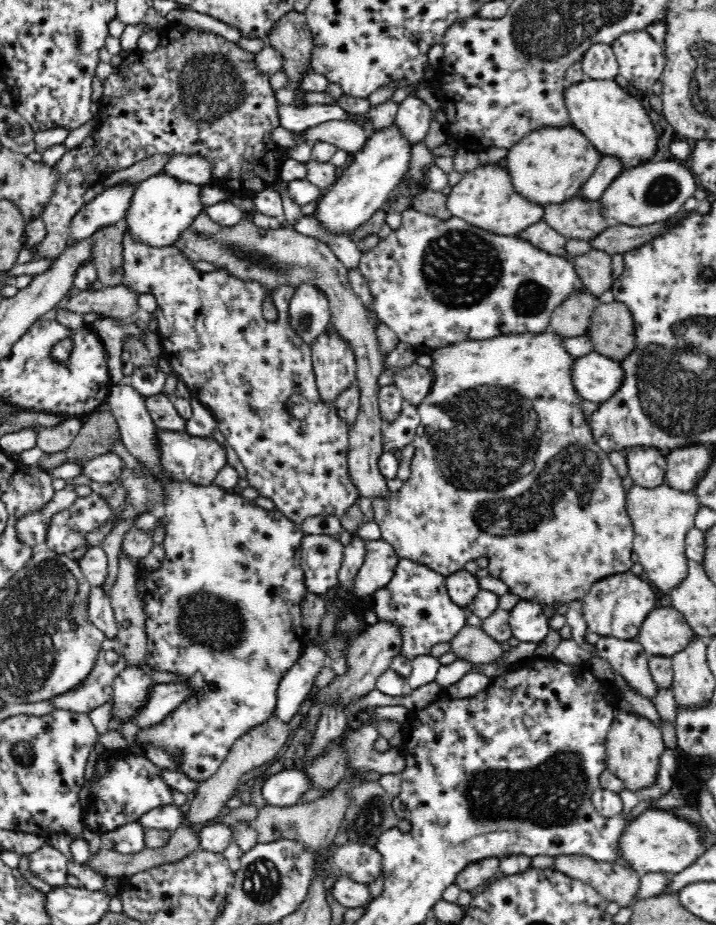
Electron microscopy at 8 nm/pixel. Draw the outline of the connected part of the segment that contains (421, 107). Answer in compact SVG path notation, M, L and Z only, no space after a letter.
M412 93L398 105L394 123L413 145L425 140L433 119L430 106Z

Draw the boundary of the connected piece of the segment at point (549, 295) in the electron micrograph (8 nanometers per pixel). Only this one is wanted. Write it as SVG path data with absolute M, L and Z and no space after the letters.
M407 208L401 212L402 224L398 229L393 230L386 238L380 239L376 247L364 252L359 260L359 269L369 286L373 298L373 312L377 320L389 326L399 338L399 342L408 344L423 344L428 348L442 348L452 346L464 340L486 340L502 335L517 335L526 331L539 333L548 330L549 322L555 308L558 308L570 294L576 290L586 292L586 285L582 284L580 275L575 271L573 261L564 256L551 255L541 248L536 248L531 242L518 236L504 236L494 234L482 228L476 228L473 224L458 217L450 217L442 220L438 217L427 215L414 208Z

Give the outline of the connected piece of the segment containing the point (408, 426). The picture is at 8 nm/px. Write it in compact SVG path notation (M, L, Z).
M405 401L401 415L391 427L383 429L383 447L386 452L401 450L412 444L416 430L420 424L418 408L411 402Z

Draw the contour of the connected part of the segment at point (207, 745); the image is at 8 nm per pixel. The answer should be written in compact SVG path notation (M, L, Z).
M118 383L111 387L106 402L110 405L112 417L118 423L120 436L126 449L140 462L140 465L146 466L151 470L163 482L162 485L164 485L165 532L168 536L166 543L167 553L162 564L157 569L152 571L139 568L138 573L142 575L137 576L136 584L138 597L140 597L140 601L144 605L144 613L146 613L146 628L144 630L146 631L146 637L148 637L148 646L144 663L158 672L180 673L182 677L175 684L188 684L188 687L190 687L190 698L182 700L182 704L178 708L174 708L158 724L141 728L137 734L136 741L141 748L144 748L146 745L154 745L154 747L160 747L160 749L168 751L178 761L178 770L189 776L190 779L202 782L210 778L210 776L214 776L215 772L218 772L220 764L224 762L228 752L230 752L230 748L240 736L251 728L257 727L258 724L265 723L266 719L272 716L276 706L278 686L286 675L286 671L293 664L296 664L296 661L302 654L303 648L302 642L300 642L302 638L298 636L298 632L300 634L304 632L304 628L302 628L302 613L300 611L302 606L300 604L304 602L304 596L306 596L308 591L304 580L304 571L302 571L301 567L301 548L305 535L301 525L286 518L278 509L266 510L258 506L255 500L249 501L244 499L238 491L227 491L214 484L200 486L198 484L186 483L186 481L180 483L180 481L174 481L168 473L164 473L162 465L160 465L158 439L156 439L158 429L153 424L151 415L146 409L145 401L146 397L138 393L132 385Z

